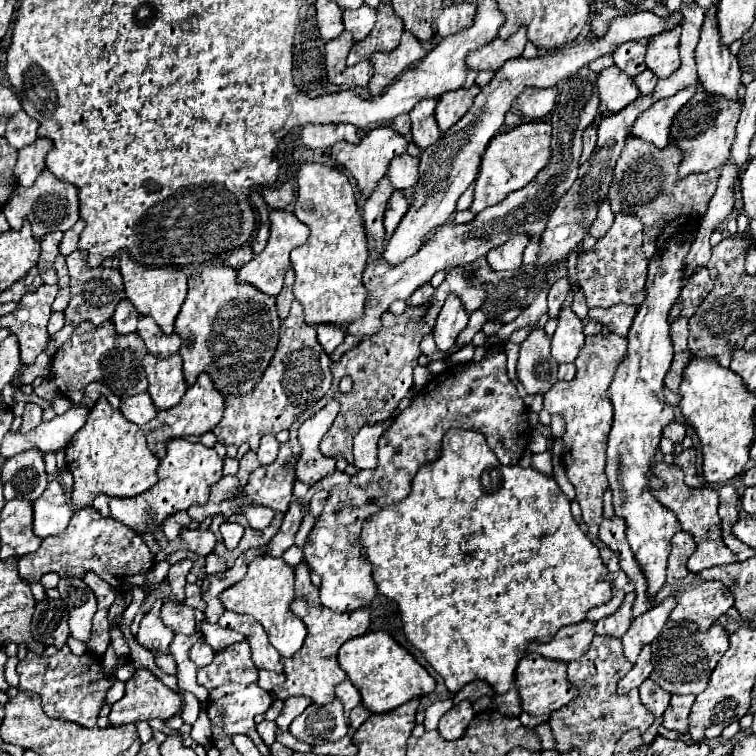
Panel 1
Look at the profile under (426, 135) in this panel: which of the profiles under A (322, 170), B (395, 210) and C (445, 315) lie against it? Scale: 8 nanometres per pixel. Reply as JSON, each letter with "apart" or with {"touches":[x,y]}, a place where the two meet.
{"A":"apart","B":"apart","C":"apart"}

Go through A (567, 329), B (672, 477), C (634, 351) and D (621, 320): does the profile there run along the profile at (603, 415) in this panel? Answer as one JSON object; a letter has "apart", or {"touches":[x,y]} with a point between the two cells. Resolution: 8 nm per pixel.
{"A":{"touches":[580,349]},"B":"apart","C":{"touches":[612,413]},"D":{"touches":[618,335]}}

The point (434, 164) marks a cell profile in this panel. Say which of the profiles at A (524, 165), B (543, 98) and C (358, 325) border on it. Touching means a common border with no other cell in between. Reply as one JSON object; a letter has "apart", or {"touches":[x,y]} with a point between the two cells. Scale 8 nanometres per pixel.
{"A":{"touches":[482,154]},"B":{"touches":[535,87]},"C":{"touches":[415,252]}}

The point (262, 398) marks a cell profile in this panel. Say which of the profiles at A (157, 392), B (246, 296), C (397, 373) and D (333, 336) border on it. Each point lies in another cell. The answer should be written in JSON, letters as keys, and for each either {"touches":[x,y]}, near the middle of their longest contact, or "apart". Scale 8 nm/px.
{"A":"apart","B":{"touches":[263,370]},"C":{"touches":[330,383]},"D":{"touches":[319,341]}}

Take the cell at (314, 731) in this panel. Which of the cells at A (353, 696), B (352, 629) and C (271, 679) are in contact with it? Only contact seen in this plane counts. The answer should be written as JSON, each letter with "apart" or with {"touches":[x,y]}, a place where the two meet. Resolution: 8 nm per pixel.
{"A":{"touches":[342,704]},"B":{"touches":[324,703]},"C":"apart"}

